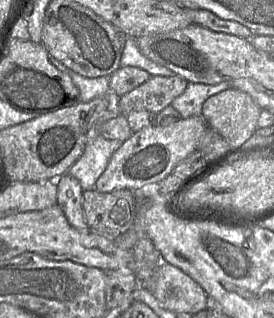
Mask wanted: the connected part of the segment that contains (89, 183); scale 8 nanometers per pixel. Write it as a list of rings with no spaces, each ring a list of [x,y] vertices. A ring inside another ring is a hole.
[[[101,134],[95,135],[87,142],[82,155],[67,173],[79,180],[84,191],[94,189],[111,156],[122,144],[121,140],[109,140]]]

